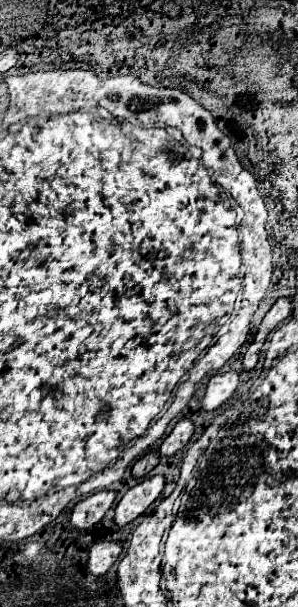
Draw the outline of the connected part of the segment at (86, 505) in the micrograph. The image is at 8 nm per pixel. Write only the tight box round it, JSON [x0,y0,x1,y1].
[71,490,115,530]

